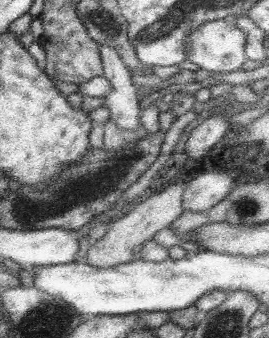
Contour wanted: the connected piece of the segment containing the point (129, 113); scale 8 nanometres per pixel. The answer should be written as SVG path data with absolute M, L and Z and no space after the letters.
M99 44L99 52L104 68L104 78L111 84L111 93L105 97L104 106L109 109L110 119L121 130L141 128L140 101L138 88L132 82L132 74L120 54L109 45Z

